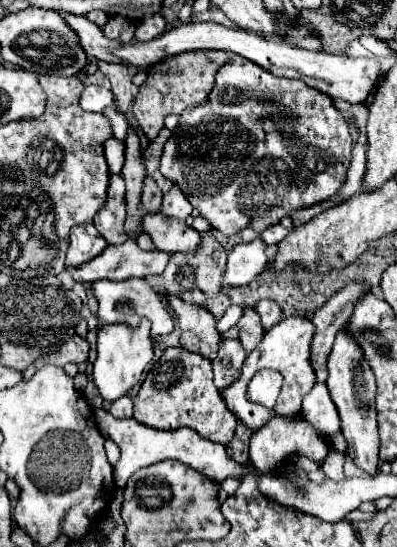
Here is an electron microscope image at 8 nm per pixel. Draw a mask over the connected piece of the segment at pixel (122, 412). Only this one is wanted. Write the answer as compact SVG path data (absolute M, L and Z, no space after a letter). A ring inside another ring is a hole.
M123 395L123 397L119 397L117 401L113 401L111 403L111 415L115 415L117 419L127 419L127 417L131 417L133 415L133 401L131 401L131 397L129 395Z

